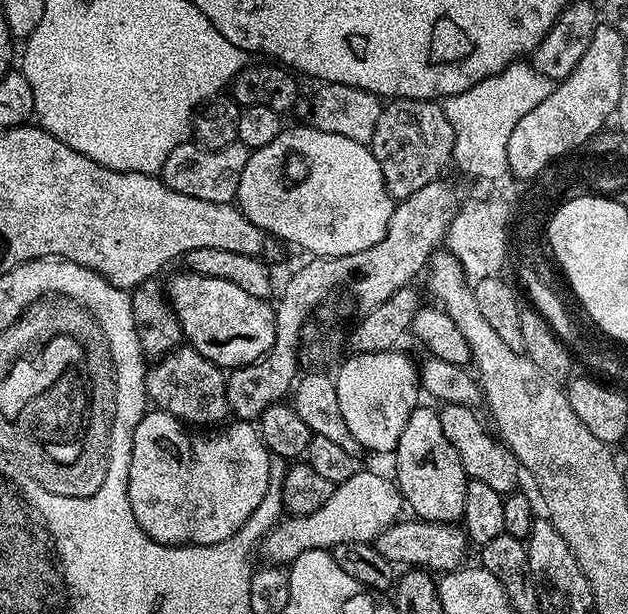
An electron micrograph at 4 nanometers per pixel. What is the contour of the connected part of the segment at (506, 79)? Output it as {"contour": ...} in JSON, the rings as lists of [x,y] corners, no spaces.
{"contour":[[[527,61],[511,63],[501,73],[493,77],[485,77],[473,85],[473,89],[465,89],[465,93],[450,95],[442,100],[441,106],[445,117],[449,117],[449,125],[453,125],[454,166],[459,166],[473,177],[480,176],[483,170],[490,170],[491,153],[500,154],[505,139],[513,134],[513,128],[525,113],[537,109],[549,93],[553,93],[555,83],[545,77],[534,65]]]}

